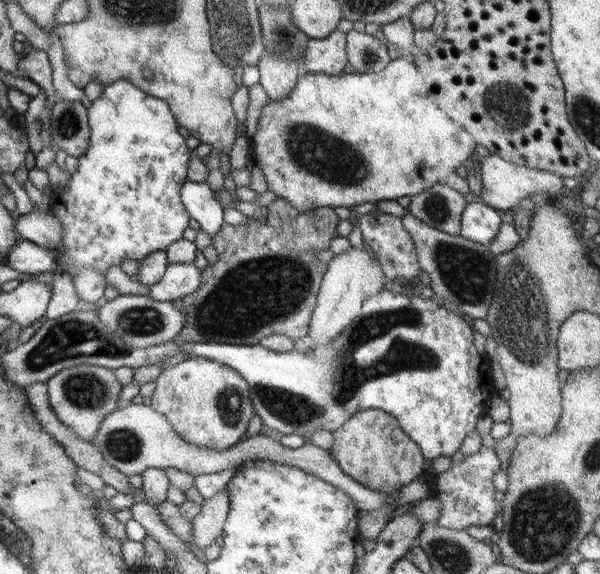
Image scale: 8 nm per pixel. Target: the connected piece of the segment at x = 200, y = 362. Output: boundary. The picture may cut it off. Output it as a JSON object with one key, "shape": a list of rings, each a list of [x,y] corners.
{"shape":[[[194,356],[163,369],[155,381],[156,391],[151,397],[151,407],[163,414],[176,434],[188,444],[222,452],[239,442],[246,432],[248,421],[252,418],[252,409],[254,409],[250,399],[250,386],[243,376],[228,365],[220,364],[209,358]]]}

